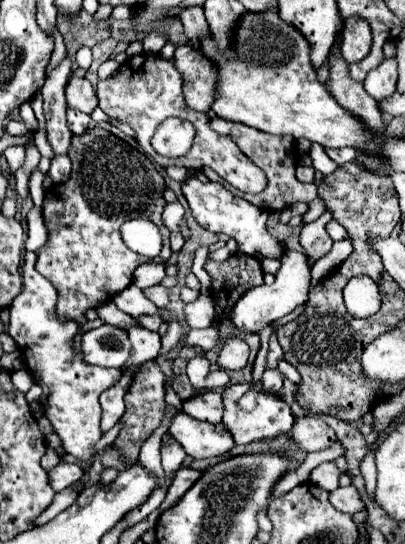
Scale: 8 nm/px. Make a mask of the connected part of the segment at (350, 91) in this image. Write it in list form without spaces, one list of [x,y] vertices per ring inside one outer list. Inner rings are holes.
[[[338,42],[334,44],[334,48],[330,52],[330,60],[332,60],[332,72],[328,78],[328,90],[332,92],[332,96],[346,110],[358,114],[370,130],[374,130],[374,132],[384,130],[378,102],[372,100],[372,96],[368,96],[368,92],[364,92],[362,84],[356,84],[356,80],[352,80],[348,76],[348,62],[342,58]]]

